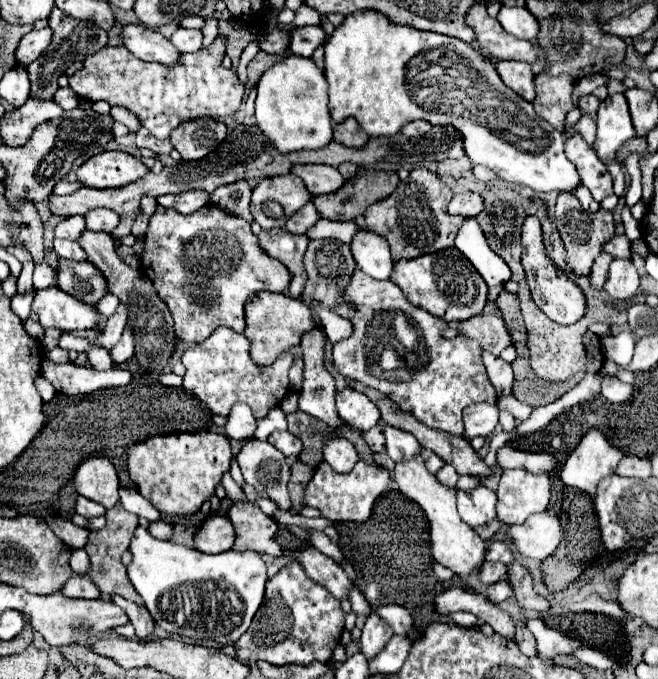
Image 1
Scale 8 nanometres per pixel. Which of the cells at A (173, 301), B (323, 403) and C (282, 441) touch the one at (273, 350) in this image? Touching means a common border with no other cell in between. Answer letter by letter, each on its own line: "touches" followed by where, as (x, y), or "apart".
A: touches (251, 298)
B: touches (303, 336)
C: apart

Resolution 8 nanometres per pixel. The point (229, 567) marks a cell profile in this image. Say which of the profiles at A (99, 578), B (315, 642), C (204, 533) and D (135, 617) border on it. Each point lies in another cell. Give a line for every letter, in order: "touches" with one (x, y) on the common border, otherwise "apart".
A: touches (133, 586)
B: touches (255, 612)
C: touches (211, 553)
D: touches (149, 614)

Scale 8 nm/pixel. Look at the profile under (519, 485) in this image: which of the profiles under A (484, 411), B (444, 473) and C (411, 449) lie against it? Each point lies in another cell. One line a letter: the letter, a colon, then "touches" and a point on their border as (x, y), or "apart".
A: apart
B: apart
C: apart

